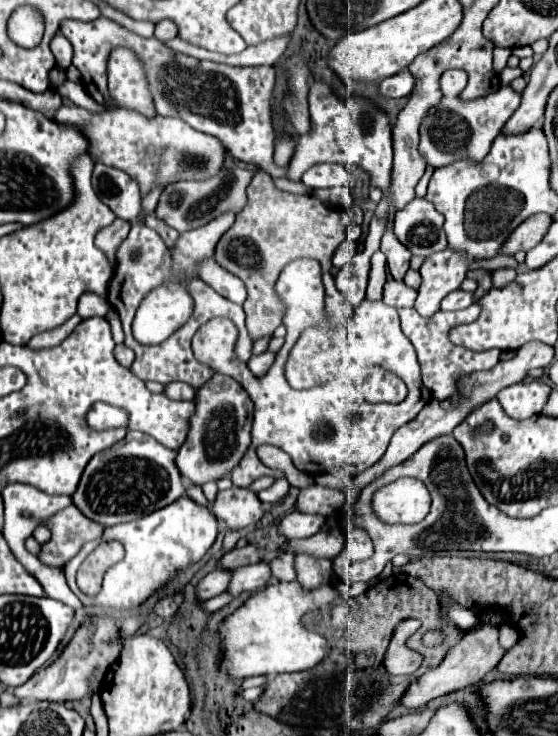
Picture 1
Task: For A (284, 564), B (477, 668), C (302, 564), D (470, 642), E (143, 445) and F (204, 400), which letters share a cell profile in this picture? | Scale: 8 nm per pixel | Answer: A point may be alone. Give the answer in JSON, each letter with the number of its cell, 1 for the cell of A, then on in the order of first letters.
{"A":1,"B":2,"C":3,"D":2,"E":4,"F":5}

